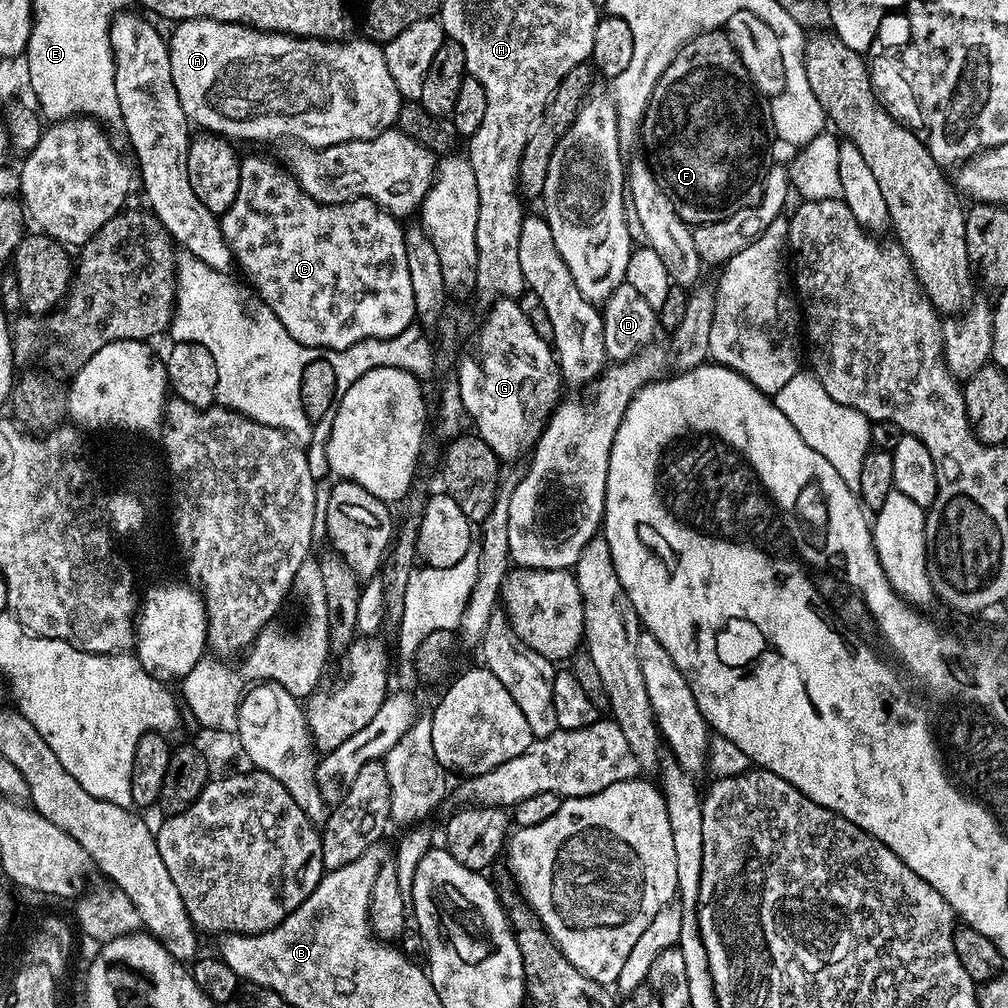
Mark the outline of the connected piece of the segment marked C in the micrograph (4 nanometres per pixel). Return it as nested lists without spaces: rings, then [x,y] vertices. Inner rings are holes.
[[[244,156],[240,161],[240,181],[238,182],[238,194],[236,200],[219,217],[220,229],[226,238],[226,242],[232,251],[232,259],[248,275],[250,283],[256,287],[256,292],[261,296],[263,307],[270,311],[286,326],[290,338],[297,340],[308,348],[323,350],[332,348],[339,350],[349,348],[363,340],[385,340],[402,334],[417,319],[414,306],[414,286],[410,286],[410,266],[406,266],[406,242],[404,241],[405,225],[392,213],[380,208],[373,200],[346,200],[343,204],[319,204],[314,198],[310,198],[300,188],[300,183],[291,171],[279,168],[272,160],[264,156]]]

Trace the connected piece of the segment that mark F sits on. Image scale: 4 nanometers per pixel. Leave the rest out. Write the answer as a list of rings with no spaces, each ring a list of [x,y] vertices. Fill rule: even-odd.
[[[724,30],[703,32],[682,45],[670,66],[666,66],[662,78],[658,78],[642,121],[642,152],[658,186],[662,186],[666,198],[674,202],[674,210],[688,225],[722,222],[738,214],[738,210],[754,206],[762,198],[762,186],[770,167],[770,128],[760,103],[762,97]]]

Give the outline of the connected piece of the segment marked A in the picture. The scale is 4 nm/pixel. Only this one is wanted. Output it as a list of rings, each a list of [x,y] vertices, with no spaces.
[[[182,20],[167,37],[170,52],[170,74],[174,74],[174,90],[178,90],[178,102],[182,102],[182,110],[189,121],[196,124],[197,129],[208,134],[215,134],[236,140],[297,140],[295,143],[309,148],[325,148],[341,144],[347,140],[373,140],[378,134],[389,131],[397,123],[402,97],[398,86],[394,84],[384,57],[383,47],[371,38],[364,40],[314,40],[303,36],[285,36],[283,32],[262,32],[258,28],[250,28],[247,24],[227,24],[217,20]]]

